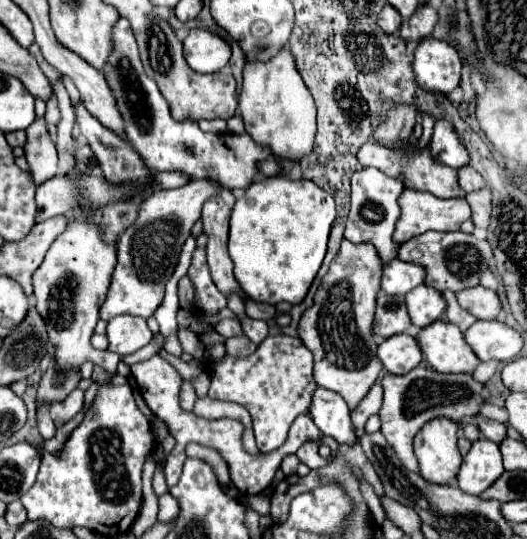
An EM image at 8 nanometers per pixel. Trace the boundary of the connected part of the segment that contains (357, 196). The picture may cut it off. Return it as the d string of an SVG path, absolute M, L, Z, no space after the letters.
M365 167L361 171L355 171L351 177L351 213L345 227L345 237L355 243L373 243L379 251L379 257L383 263L391 261L391 257L397 257L397 245L393 243L393 227L399 217L399 205L397 197L401 195L401 183L383 175L379 169Z

